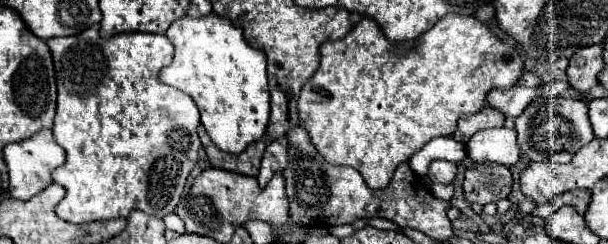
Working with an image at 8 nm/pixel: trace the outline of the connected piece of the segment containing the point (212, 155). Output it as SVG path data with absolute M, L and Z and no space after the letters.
M199 127L199 137L201 137L205 153L207 153L207 157L209 157L213 167L225 169L225 171L233 171L233 173L241 173L241 175L257 177L259 163L261 163L263 151L265 151L265 141L255 141L243 153L233 155L233 153L225 153L225 151L217 149L203 127Z

